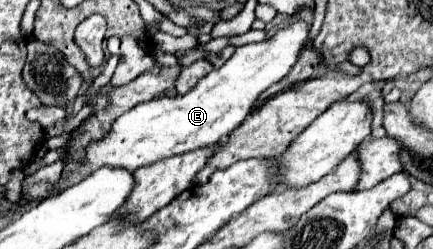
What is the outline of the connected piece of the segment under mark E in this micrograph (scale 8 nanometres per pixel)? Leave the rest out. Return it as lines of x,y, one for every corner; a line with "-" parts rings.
298,20
288,28
280,30
278,34
274,34
266,42
238,46
234,56
222,68
214,68
186,94
182,96
178,94
174,98
162,96
150,102
142,102
134,106
130,112
122,114
118,120
114,120
112,130
106,138
102,138
100,142
92,142
92,146
86,148
82,166
72,170
62,184
48,184
48,182
32,184
28,190
20,194
18,206
40,202
56,190
74,186
102,166
114,166
134,172
142,166
148,166
150,162
158,162
174,154
186,154
190,150
218,144
224,136
236,130
244,122
244,118
252,114
252,110
258,104
258,96
268,86
280,82
292,70
300,50
306,44
308,44
308,26
306,22

